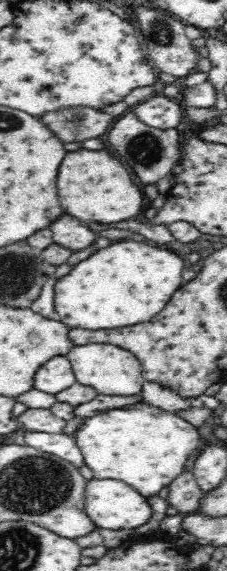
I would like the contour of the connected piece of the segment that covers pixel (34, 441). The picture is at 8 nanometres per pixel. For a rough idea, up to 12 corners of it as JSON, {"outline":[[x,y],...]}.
{"outline":[[25,432],[26,445],[59,456],[76,468],[85,465],[76,439]]}

